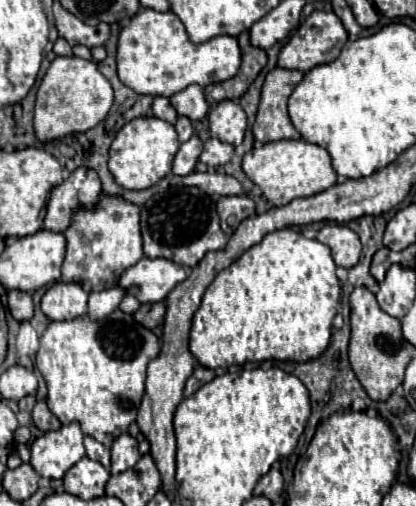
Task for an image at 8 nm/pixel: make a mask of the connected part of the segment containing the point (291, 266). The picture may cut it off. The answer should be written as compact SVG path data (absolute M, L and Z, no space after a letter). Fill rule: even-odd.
M292 228L266 234L264 240L248 248L232 266L220 270L202 296L202 304L192 320L190 352L206 368L230 368L234 364L262 360L296 360L318 358L332 334L332 320L338 312L340 280L328 246L308 240Z

